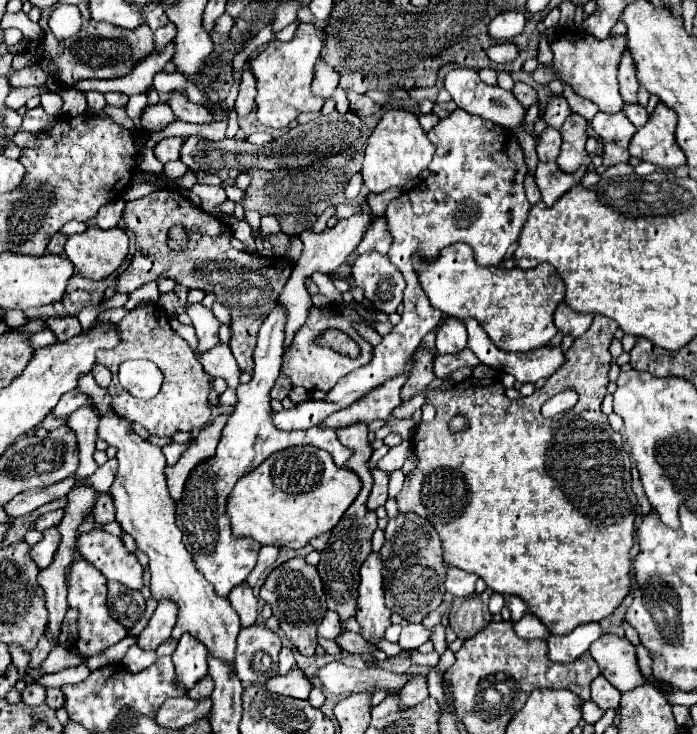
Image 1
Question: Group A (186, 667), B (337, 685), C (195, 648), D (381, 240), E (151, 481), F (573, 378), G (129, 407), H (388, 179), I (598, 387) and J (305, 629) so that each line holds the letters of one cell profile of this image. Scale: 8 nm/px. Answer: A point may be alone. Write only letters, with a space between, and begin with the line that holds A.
A C
B
D
E
F I
G
H
J

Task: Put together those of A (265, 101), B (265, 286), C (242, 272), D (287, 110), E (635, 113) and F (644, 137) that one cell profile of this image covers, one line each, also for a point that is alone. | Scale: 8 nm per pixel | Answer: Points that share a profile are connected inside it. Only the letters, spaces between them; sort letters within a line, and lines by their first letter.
A D
B C
E
F

